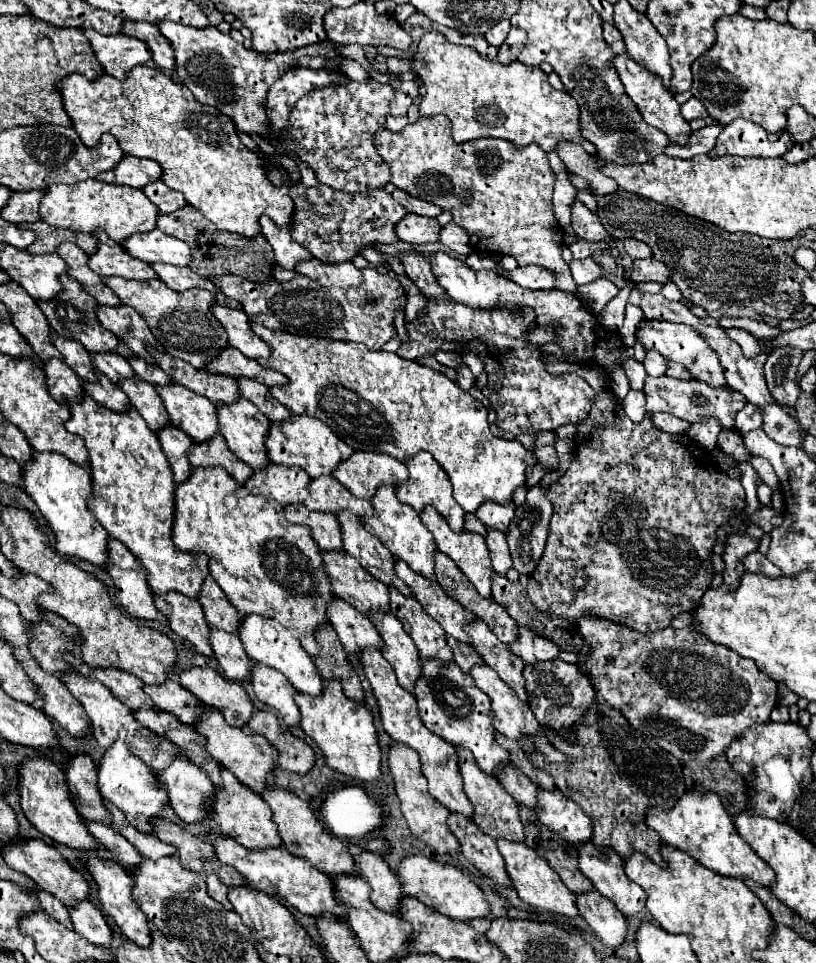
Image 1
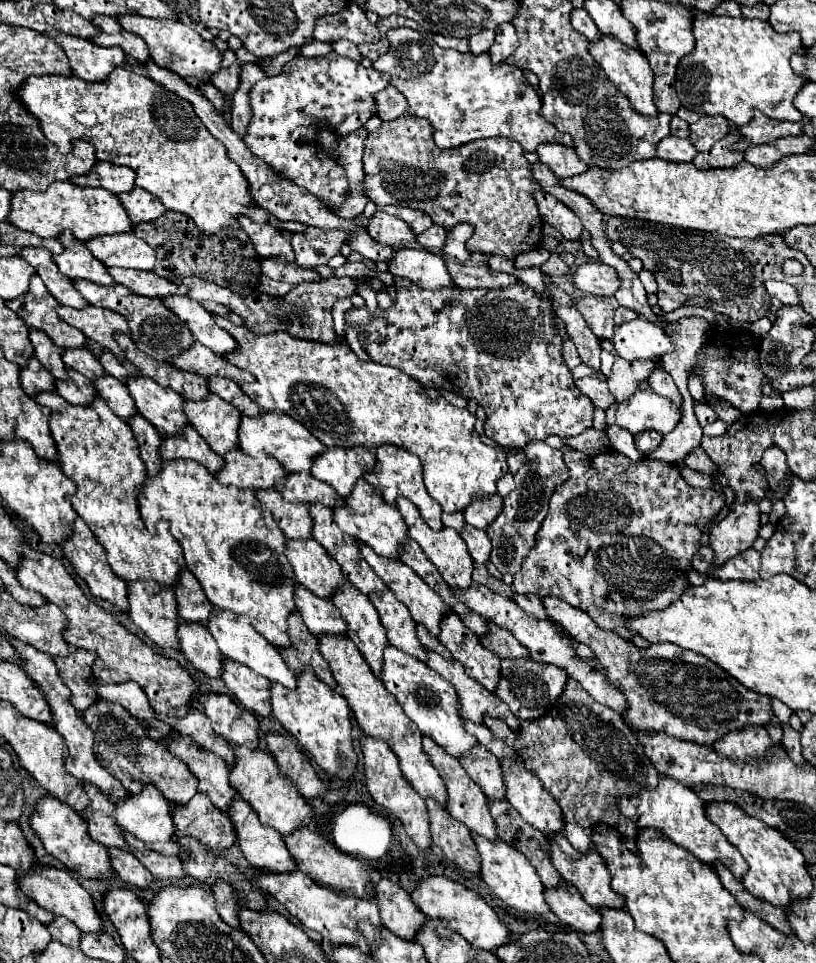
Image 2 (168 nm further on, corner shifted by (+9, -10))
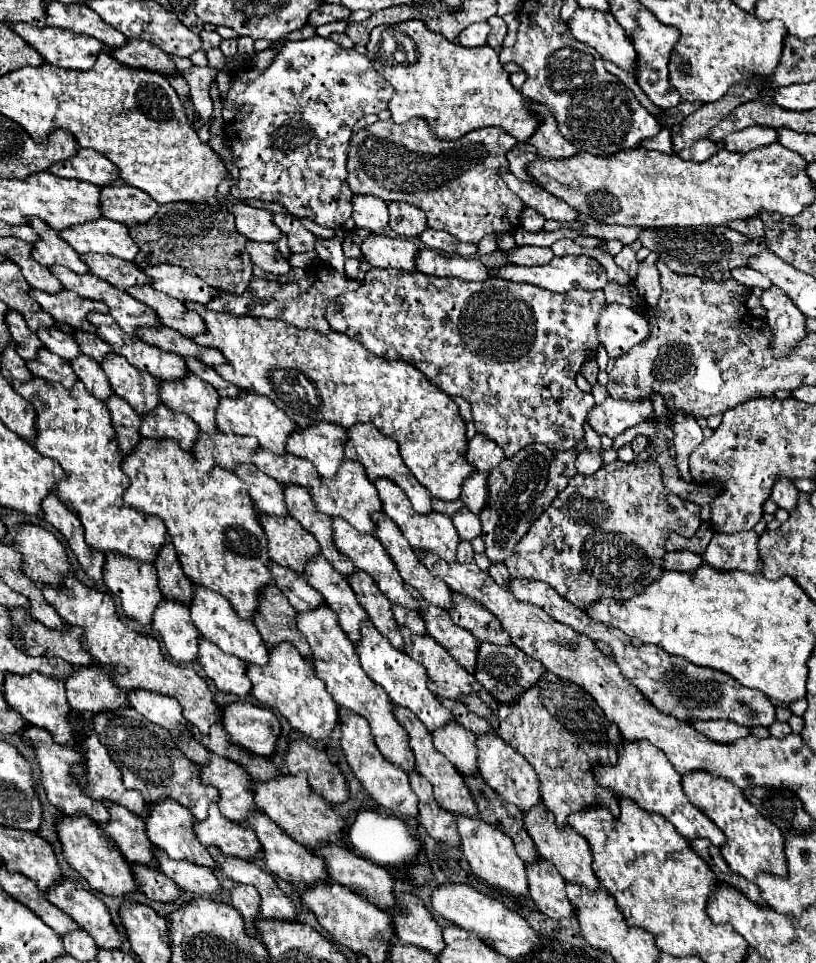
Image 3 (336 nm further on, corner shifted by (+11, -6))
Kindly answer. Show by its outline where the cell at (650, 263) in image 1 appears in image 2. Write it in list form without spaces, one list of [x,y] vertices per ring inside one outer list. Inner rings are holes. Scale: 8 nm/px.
[[[585,262],[575,268],[571,274],[571,284],[579,288],[581,292],[595,294],[595,296],[613,296],[619,288],[619,278],[611,266],[605,266],[603,262]]]

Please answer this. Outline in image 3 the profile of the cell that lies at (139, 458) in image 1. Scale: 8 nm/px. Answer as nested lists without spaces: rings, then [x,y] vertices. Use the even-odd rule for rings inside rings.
[[[41,378],[31,382],[11,382],[15,392],[33,402],[37,410],[37,438],[33,446],[47,458],[61,464],[67,478],[57,482],[55,492],[59,500],[75,510],[83,528],[85,542],[93,550],[117,552],[125,558],[153,564],[159,550],[167,542],[167,528],[157,516],[147,516],[123,502],[123,492],[129,486],[129,478],[121,470],[123,454],[117,450],[117,434],[113,434],[113,424],[109,410],[103,400],[97,400],[77,382],[71,390],[61,384],[49,384]]]

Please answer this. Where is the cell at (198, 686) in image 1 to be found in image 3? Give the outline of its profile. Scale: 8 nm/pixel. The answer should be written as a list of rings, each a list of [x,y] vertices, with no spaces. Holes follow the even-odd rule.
[[[233,702],[221,710],[221,726],[233,738],[233,744],[257,754],[271,756],[279,738],[281,726],[269,708],[259,708],[249,702]]]

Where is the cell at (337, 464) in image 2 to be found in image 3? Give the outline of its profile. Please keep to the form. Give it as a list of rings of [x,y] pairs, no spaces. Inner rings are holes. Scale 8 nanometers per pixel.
[[[321,422],[313,428],[291,434],[287,452],[309,460],[323,478],[333,478],[341,462],[345,462],[345,442],[347,430],[343,430],[341,426]]]

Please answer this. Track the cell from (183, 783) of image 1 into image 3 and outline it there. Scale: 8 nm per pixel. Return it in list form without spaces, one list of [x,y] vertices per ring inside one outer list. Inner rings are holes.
[[[213,802],[209,806],[207,820],[195,822],[195,834],[203,846],[213,844],[213,846],[221,848],[223,854],[227,854],[227,856],[239,856],[239,858],[251,860],[261,850],[253,830],[223,818],[217,808],[217,802]]]

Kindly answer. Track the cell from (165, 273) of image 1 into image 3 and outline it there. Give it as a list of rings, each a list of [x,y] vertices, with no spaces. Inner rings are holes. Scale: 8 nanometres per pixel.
[[[83,254],[81,258],[89,266],[91,274],[107,280],[119,290],[127,290],[137,284],[149,284],[149,276],[145,276],[145,272],[135,262],[101,254]]]

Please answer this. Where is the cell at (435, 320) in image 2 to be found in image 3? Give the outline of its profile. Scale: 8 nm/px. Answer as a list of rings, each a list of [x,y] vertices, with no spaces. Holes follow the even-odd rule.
[[[369,270],[365,280],[363,280],[361,290],[341,294],[341,298],[335,298],[327,306],[325,318],[335,332],[347,334],[349,338],[361,342],[371,354],[377,354],[379,358],[385,358],[385,360],[409,362],[411,366],[421,370],[429,378],[429,382],[433,382],[433,386],[437,386],[445,394],[463,396],[465,400],[469,400],[471,408],[473,408],[473,420],[475,420],[477,432],[485,434],[489,440],[497,442],[503,448],[505,456],[511,458],[523,446],[529,446],[533,442],[541,442],[551,450],[571,450],[579,440],[583,440],[583,422],[585,422],[591,406],[595,404],[595,400],[593,400],[593,394],[583,392],[583,390],[577,388],[575,374],[581,370],[583,362],[591,354],[595,354],[595,350],[599,346],[597,318],[599,318],[599,314],[605,306],[607,306],[607,302],[605,302],[603,290],[595,290],[595,292],[569,290],[565,294],[557,294],[557,292],[541,290],[539,286],[525,286],[525,282],[523,284],[519,284],[519,282],[501,282],[501,278],[491,278],[491,280],[485,280],[485,282],[465,282],[465,280],[459,280],[459,278],[429,278],[421,272]]]

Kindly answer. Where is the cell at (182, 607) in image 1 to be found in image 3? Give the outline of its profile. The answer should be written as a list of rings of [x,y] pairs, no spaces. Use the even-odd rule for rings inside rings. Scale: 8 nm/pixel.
[[[107,554],[103,582],[115,596],[121,598],[127,618],[131,618],[141,628],[151,628],[157,604],[163,600],[163,594],[157,586],[157,572],[153,564],[143,564],[131,558],[123,558],[121,554]]]

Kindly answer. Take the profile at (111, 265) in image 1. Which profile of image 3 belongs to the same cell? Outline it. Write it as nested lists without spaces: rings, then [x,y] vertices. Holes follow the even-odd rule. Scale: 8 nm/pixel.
[[[31,218],[31,228],[35,228],[37,234],[41,236],[41,240],[33,244],[33,258],[37,258],[39,264],[43,266],[61,264],[77,274],[89,272],[85,262],[81,262],[81,256],[49,224],[41,222],[41,218]]]

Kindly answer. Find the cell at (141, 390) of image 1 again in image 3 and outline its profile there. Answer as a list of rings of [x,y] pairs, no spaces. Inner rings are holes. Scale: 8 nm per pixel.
[[[81,354],[79,358],[75,358],[71,362],[77,378],[85,384],[85,388],[95,396],[95,398],[109,398],[109,394],[113,394],[113,388],[109,386],[109,380],[105,378],[103,370],[101,370],[101,364],[99,362],[93,362],[93,358]]]

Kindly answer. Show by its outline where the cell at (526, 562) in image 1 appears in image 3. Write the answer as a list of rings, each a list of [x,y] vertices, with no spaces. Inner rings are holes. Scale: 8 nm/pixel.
[[[533,444],[525,446],[513,458],[503,460],[495,470],[489,472],[489,490],[493,502],[481,512],[479,518],[483,524],[481,538],[487,546],[485,554],[491,562],[503,564],[509,558],[509,554],[513,554],[517,542],[523,538],[523,534],[529,532],[531,522],[553,502],[553,498],[577,474],[575,458],[577,454],[573,450],[553,452],[545,444]]]

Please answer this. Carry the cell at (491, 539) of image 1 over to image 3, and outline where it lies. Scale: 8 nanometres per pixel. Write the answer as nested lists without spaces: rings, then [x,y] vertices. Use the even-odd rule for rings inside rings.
[[[459,510],[457,514],[453,514],[453,524],[461,536],[461,540],[475,540],[481,536],[481,522],[477,516],[473,516],[473,512],[469,510]]]

